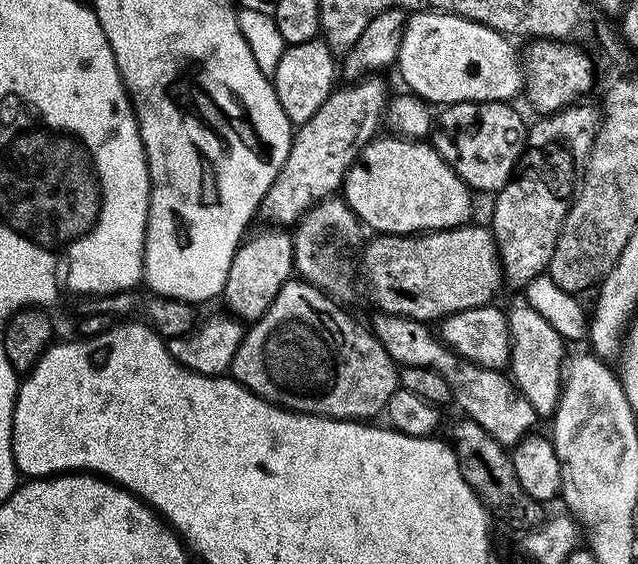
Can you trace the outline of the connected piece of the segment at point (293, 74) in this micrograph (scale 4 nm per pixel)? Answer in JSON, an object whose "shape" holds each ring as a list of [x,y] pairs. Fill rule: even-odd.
{"shape":[[[320,37],[307,42],[289,44],[283,48],[280,62],[271,74],[271,83],[281,108],[291,121],[291,124],[300,125],[308,121],[320,105],[327,100],[334,90],[334,75],[337,76],[338,63],[335,54],[330,50],[326,41]]]}

